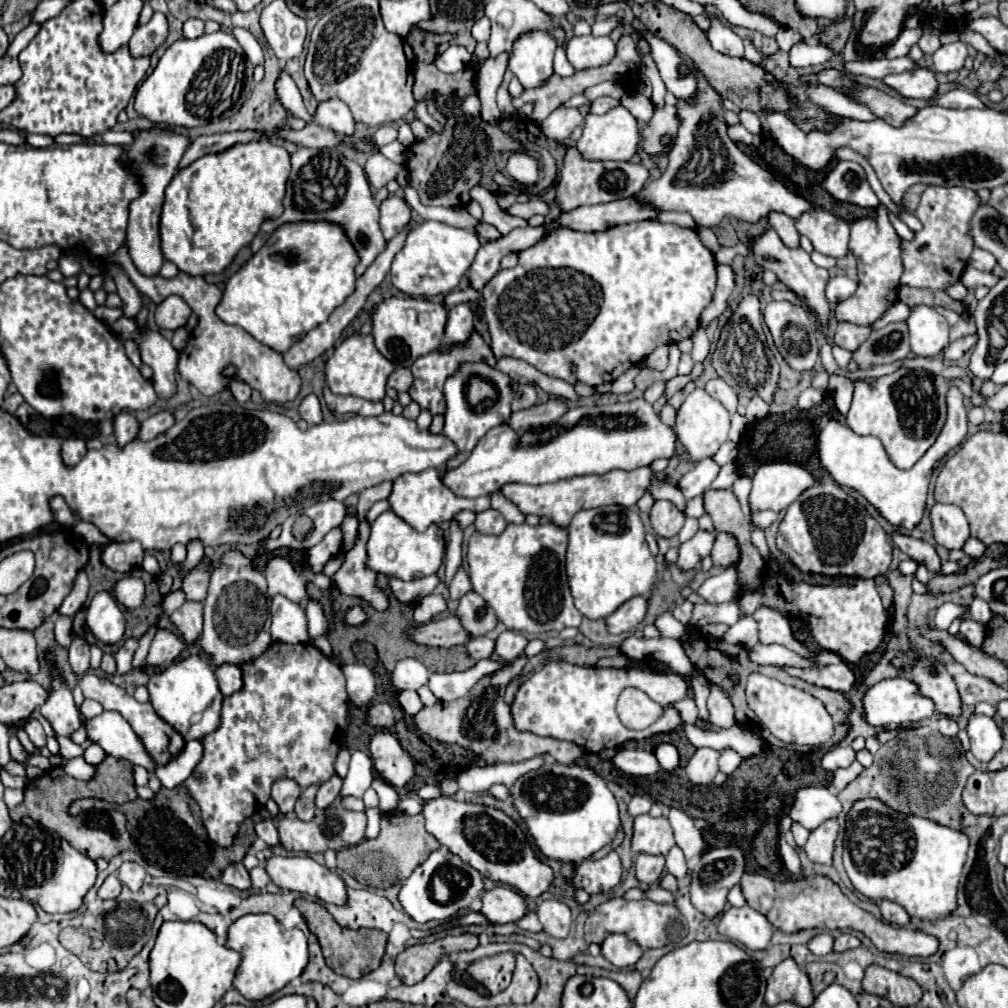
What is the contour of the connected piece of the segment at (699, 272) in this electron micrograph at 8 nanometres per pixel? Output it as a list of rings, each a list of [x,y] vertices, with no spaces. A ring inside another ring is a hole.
[[[642,220],[642,222],[634,222],[634,224],[624,224],[624,226],[616,226],[604,232],[592,232],[592,234],[584,234],[584,232],[574,232],[574,230],[556,230],[550,238],[546,238],[544,242],[536,244],[534,248],[522,250],[520,252],[520,260],[514,268],[510,270],[500,270],[480,292],[484,298],[484,310],[486,310],[486,322],[490,328],[490,348],[494,352],[496,358],[518,358],[524,360],[532,366],[536,366],[540,372],[552,376],[552,378],[560,378],[572,386],[576,386],[576,382],[588,384],[588,386],[600,386],[606,382],[614,382],[622,372],[626,372],[632,366],[638,366],[646,356],[650,356],[658,346],[662,344],[678,344],[686,338],[692,338],[692,334],[698,330],[700,326],[700,314],[702,310],[712,302],[712,294],[714,294],[714,286],[716,286],[716,258],[714,254],[702,244],[698,232],[694,232],[692,228],[682,228],[676,224],[662,224],[656,220]],[[570,364],[576,364],[576,370],[570,370]]]

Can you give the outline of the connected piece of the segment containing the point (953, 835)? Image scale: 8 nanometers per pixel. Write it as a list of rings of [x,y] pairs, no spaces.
[[[878,798],[856,800],[846,814],[844,868],[854,888],[870,900],[886,898],[906,908],[910,918],[934,920],[956,908],[956,890],[966,862],[968,836],[934,820],[894,812]]]

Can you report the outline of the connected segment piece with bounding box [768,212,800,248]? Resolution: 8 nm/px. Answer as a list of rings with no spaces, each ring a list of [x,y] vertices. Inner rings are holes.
[[[776,212],[776,214],[770,214],[768,222],[770,222],[770,226],[778,232],[780,240],[782,240],[788,248],[798,248],[798,246],[800,246],[800,234],[798,234],[792,218],[788,218],[786,214],[778,214],[778,212]]]

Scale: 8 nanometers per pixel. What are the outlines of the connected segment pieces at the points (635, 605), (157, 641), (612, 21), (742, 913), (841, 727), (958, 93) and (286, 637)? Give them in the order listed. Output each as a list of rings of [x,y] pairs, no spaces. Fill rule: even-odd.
[[[634,596],[634,600],[628,600],[622,604],[612,616],[608,616],[606,626],[610,634],[622,634],[638,624],[642,624],[644,616],[648,612],[648,598],[646,596]]]
[[[158,630],[150,644],[146,664],[148,666],[168,666],[180,656],[182,650],[184,650],[184,644],[170,630]]]
[[[608,18],[608,20],[594,22],[592,34],[594,34],[594,36],[606,36],[606,34],[610,34],[610,30],[612,30],[614,26],[616,26],[616,18]]]
[[[742,906],[722,912],[718,932],[726,940],[742,944],[748,950],[764,950],[770,944],[772,924],[750,906]]]
[[[806,684],[806,690],[808,694],[816,696],[818,700],[822,700],[824,708],[830,712],[832,716],[832,722],[834,722],[834,736],[832,740],[834,742],[840,742],[846,732],[848,732],[848,724],[846,724],[846,712],[848,712],[848,702],[846,702],[846,696],[842,692],[832,692],[832,690],[820,690],[820,688],[814,688],[810,684]]]
[[[954,88],[946,94],[934,94],[926,100],[926,104],[938,104],[944,108],[982,108],[982,100],[974,92],[966,92],[964,88]]]
[[[276,596],[272,600],[272,640],[286,644],[304,644],[308,642],[306,632],[306,614],[300,604]]]

